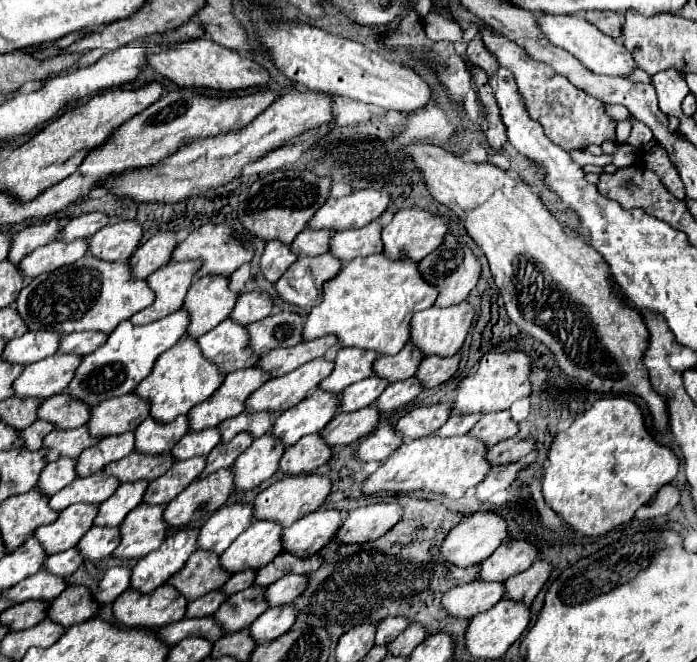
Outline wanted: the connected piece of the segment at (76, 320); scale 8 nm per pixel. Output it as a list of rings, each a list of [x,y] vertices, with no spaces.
[[[84,256],[60,270],[40,274],[30,280],[16,298],[16,310],[30,332],[46,330],[70,334],[94,330],[110,334],[120,322],[150,306],[152,300],[152,290],[144,280],[134,280],[130,276],[128,264],[104,262],[94,260],[94,256]]]

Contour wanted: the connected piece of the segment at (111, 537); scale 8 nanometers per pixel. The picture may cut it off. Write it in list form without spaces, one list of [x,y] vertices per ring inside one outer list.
[[[92,526],[76,544],[78,554],[84,558],[84,562],[100,562],[102,558],[110,556],[116,544],[120,542],[118,528],[98,528]]]

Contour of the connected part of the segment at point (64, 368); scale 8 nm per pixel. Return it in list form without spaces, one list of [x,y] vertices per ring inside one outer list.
[[[54,354],[40,362],[24,366],[24,372],[12,384],[14,396],[18,398],[50,398],[54,394],[64,392],[68,380],[72,380],[72,372],[76,364],[80,364],[82,356],[72,354]]]

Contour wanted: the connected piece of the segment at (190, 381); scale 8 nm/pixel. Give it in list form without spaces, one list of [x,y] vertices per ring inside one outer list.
[[[182,338],[176,346],[160,354],[160,358],[154,362],[150,376],[136,386],[134,394],[150,402],[150,418],[168,424],[176,416],[186,414],[192,406],[208,400],[222,384],[222,380],[224,376],[218,372],[218,368],[202,356],[198,342],[192,338]]]

